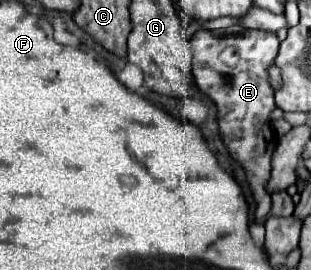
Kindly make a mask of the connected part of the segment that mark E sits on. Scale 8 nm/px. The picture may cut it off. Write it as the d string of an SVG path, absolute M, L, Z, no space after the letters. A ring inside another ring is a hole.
M199 30L195 32L195 36L191 38L191 52L193 52L193 78L195 84L201 92L205 92L215 104L217 104L217 122L223 134L223 142L229 148L231 156L245 168L249 184L253 188L253 196L257 200L257 210L255 216L257 218L267 218L269 210L271 210L271 196L265 190L265 182L269 180L271 174L271 156L275 152L275 136L269 136L271 132L271 112L277 108L275 104L275 92L269 86L267 80L267 68L273 64L275 56L279 50L279 38L273 32L263 32L263 30L245 30L243 34L235 34L235 36L223 36L223 38L215 38L213 32L209 30ZM227 48L233 48L233 52L237 54L237 64L227 64L227 56L231 54L223 54Z

